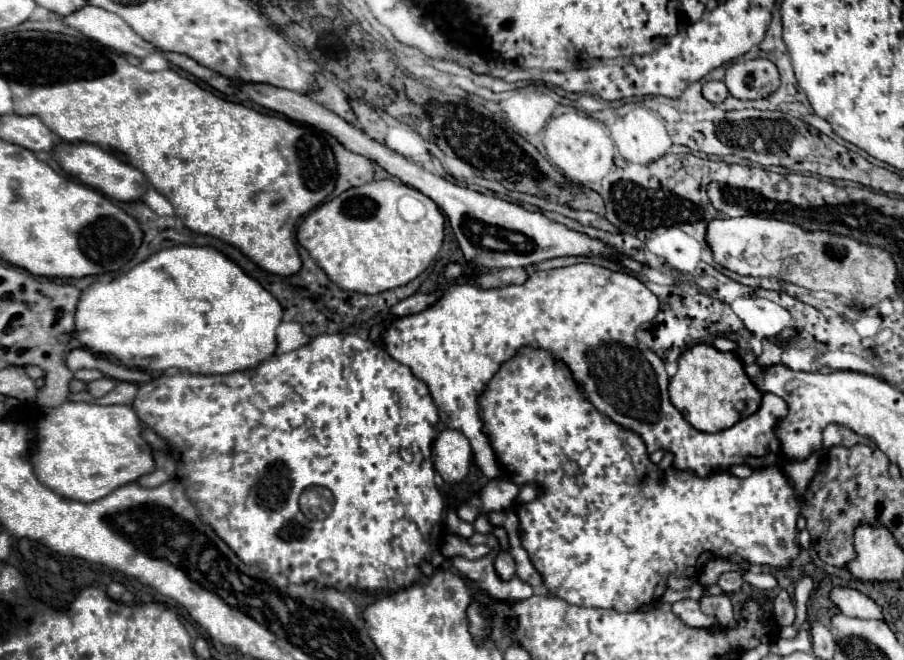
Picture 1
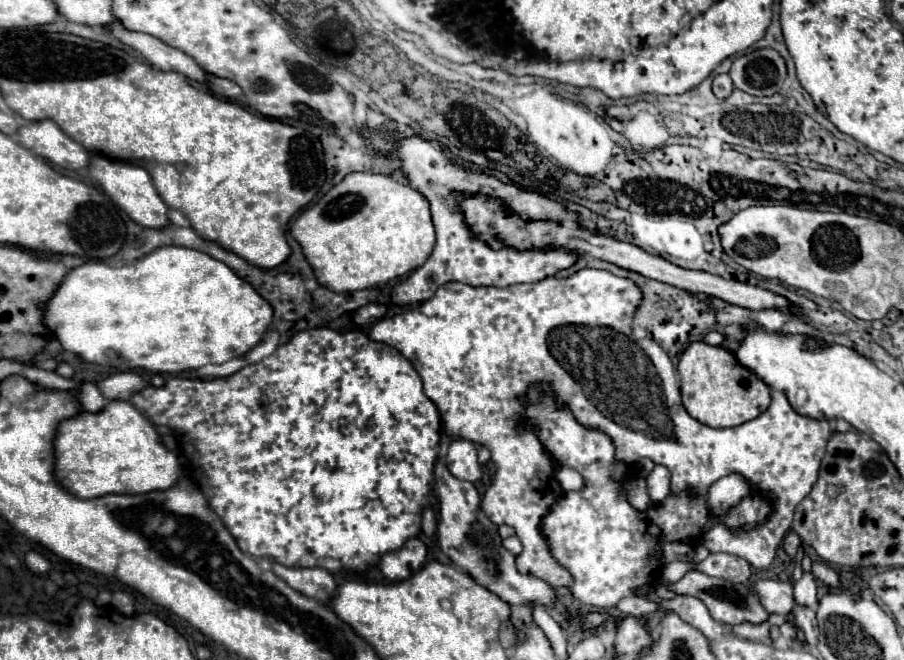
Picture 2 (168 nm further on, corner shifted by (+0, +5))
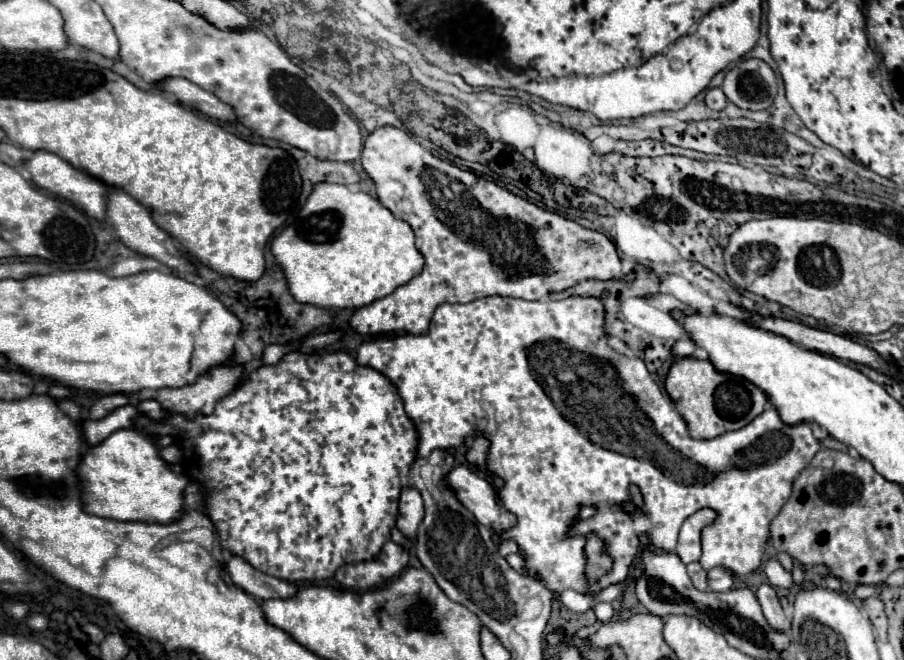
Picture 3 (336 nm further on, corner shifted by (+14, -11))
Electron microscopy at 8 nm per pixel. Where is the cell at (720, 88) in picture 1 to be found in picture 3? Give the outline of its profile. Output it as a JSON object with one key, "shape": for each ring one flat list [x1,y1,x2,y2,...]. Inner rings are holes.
{"shape":[[708,88,704,102,710,110,722,110,728,104,728,98,724,96,724,92,720,88]]}

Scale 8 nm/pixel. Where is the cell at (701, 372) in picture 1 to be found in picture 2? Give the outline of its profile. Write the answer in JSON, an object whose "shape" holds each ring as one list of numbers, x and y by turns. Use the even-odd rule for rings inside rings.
{"shape":[[692,342,678,362,678,372,682,378,684,408,692,418,706,426,740,426,770,406,770,388,756,374,744,368,724,346]]}

